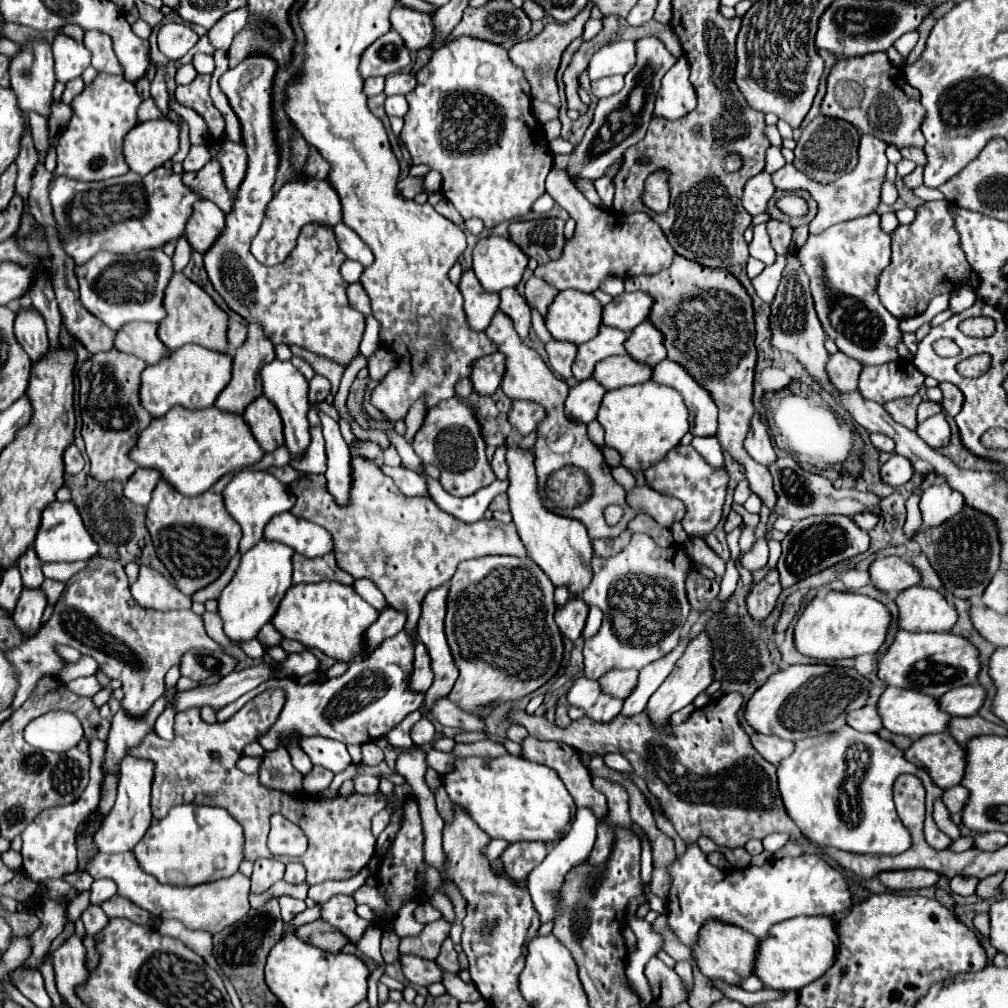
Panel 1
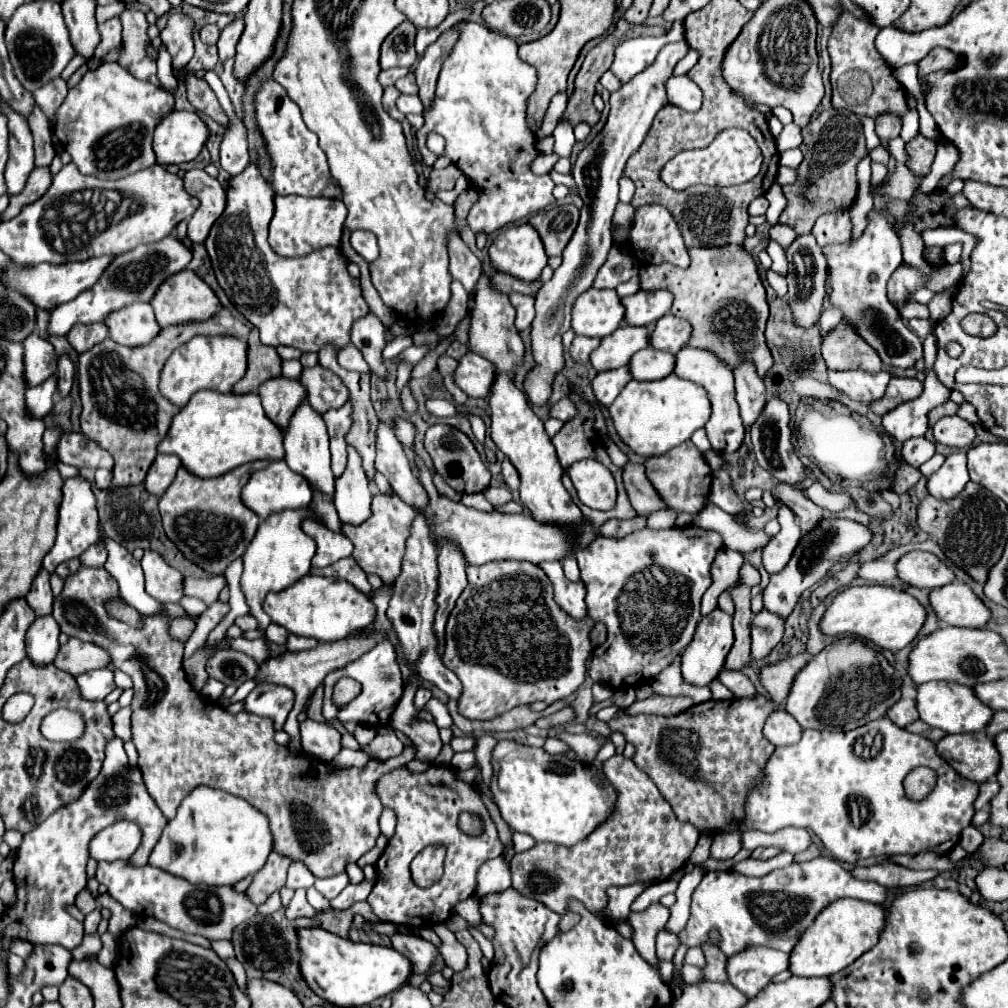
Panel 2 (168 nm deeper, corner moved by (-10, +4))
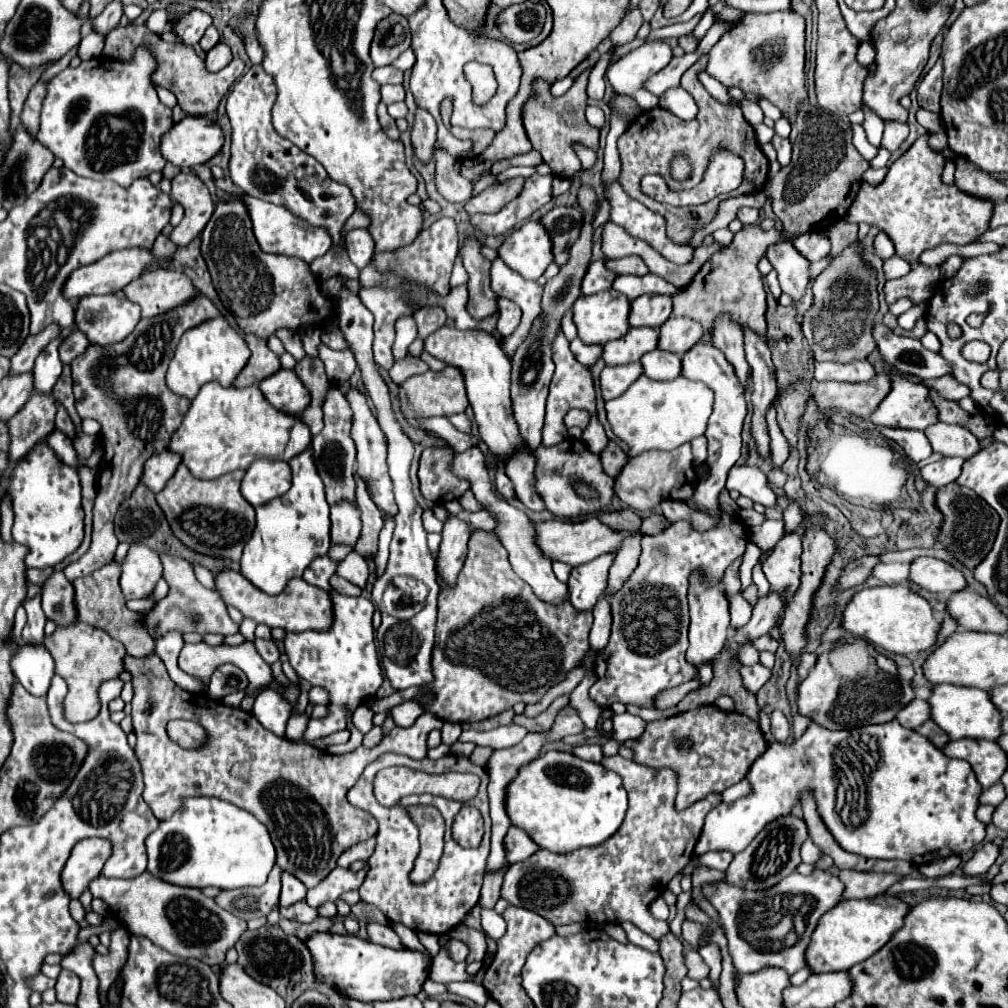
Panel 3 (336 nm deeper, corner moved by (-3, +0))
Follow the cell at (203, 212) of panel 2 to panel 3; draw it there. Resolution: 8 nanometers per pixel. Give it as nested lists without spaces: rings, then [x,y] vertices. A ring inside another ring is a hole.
[[[179,173],[173,177],[171,199],[175,199],[185,209],[185,217],[177,227],[173,227],[169,239],[175,245],[187,245],[203,231],[215,205],[211,201],[209,189],[195,173]]]

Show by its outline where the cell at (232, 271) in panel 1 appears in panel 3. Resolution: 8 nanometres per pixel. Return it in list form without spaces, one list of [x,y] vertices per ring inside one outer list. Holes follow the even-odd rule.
[[[239,199],[217,205],[203,229],[201,253],[221,303],[235,315],[237,325],[245,333],[267,339],[279,327],[299,329],[301,325],[319,325],[333,315],[333,301],[321,295],[319,281],[307,263],[297,257],[273,255],[259,249],[247,209]]]

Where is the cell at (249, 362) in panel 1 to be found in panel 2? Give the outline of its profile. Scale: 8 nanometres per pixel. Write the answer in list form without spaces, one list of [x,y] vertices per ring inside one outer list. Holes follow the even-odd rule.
[[[258,329],[250,331],[248,337],[248,371],[246,375],[234,385],[234,393],[254,393],[258,387],[280,375],[282,359],[274,347],[262,345],[258,337]]]

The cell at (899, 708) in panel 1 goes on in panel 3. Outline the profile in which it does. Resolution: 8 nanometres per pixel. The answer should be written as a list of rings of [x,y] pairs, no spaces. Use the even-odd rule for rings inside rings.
[[[935,685],[933,695],[929,697],[931,719],[951,737],[951,739],[999,739],[1001,735],[1001,711],[991,701],[987,691],[977,687],[959,687],[959,685]]]

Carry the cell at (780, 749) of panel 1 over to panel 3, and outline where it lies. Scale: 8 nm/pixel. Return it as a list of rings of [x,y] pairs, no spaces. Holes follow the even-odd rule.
[[[773,711],[771,713],[771,733],[773,733],[775,741],[779,741],[779,743],[789,739],[789,735],[791,735],[789,719],[781,711]]]

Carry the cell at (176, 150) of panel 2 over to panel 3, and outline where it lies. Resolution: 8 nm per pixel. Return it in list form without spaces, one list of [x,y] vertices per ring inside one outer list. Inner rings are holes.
[[[185,117],[179,123],[175,123],[167,135],[163,135],[161,153],[175,167],[189,169],[193,165],[201,165],[213,159],[221,151],[223,141],[225,141],[225,135],[217,121],[209,121],[207,117]]]

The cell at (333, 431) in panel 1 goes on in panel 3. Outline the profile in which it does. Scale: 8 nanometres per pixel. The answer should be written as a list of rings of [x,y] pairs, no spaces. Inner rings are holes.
[[[339,503],[331,507],[331,545],[349,545],[355,549],[355,543],[361,535],[361,513],[351,503]]]

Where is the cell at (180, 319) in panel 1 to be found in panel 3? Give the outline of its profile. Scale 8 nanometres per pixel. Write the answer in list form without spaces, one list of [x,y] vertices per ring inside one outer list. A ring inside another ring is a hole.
[[[169,269],[145,273],[135,283],[123,289],[125,297],[141,307],[143,317],[153,317],[193,299],[195,289],[187,275]]]

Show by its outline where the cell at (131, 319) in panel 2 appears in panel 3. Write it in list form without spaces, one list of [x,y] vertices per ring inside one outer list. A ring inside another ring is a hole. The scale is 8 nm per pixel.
[[[85,295],[77,303],[75,325],[91,343],[111,345],[123,341],[141,319],[141,309],[117,295]]]

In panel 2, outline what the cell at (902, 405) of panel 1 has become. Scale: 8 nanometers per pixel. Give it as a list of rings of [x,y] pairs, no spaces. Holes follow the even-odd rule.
[[[894,377],[888,383],[888,389],[884,393],[882,399],[878,399],[876,403],[870,405],[870,409],[876,415],[886,415],[888,411],[896,409],[896,405],[906,403],[916,399],[922,393],[922,383],[914,381],[914,379],[904,379],[904,377]]]

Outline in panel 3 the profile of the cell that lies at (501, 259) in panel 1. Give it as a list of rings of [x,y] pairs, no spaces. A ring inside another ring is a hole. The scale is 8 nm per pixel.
[[[527,221],[499,247],[499,257],[521,277],[537,281],[553,263],[553,243],[541,221]]]

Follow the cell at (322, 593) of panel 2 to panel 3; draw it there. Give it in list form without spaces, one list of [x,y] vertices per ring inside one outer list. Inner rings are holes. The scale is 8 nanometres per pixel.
[[[223,567],[219,573],[215,573],[215,587],[225,605],[239,609],[247,619],[253,619],[255,623],[265,623],[269,627],[281,627],[285,631],[305,631],[305,629],[325,631],[329,629],[333,619],[329,593],[305,583],[303,579],[291,579],[285,591],[281,591],[279,595],[267,595],[261,589],[253,587],[239,571]]]

